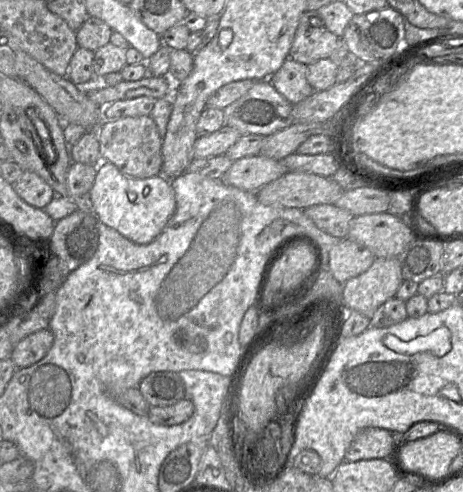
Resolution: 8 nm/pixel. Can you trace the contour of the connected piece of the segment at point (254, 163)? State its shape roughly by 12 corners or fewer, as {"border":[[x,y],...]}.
{"border":[[258,154],[233,161],[221,180],[256,192],[286,172]]}

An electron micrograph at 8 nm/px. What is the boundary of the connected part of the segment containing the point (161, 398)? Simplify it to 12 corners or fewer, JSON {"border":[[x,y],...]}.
{"border":[[152,372],[138,389],[151,407],[186,398],[176,372]]}

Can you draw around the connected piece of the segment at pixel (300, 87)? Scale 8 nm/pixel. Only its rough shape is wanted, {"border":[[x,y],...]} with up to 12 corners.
{"border":[[290,57],[268,80],[291,104],[314,92]]}

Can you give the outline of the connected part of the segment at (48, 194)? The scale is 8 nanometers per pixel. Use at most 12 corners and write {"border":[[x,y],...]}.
{"border":[[31,171],[11,185],[26,203],[45,208],[56,195]]}

